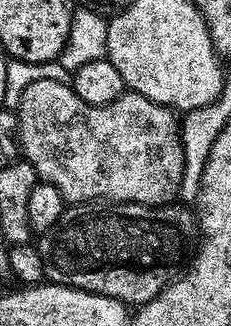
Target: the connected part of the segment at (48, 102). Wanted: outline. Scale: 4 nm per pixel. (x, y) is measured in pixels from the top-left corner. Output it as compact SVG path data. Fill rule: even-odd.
M36 79L36 83L24 87L16 112L21 156L30 162L41 180L60 191L63 202L94 203L105 199L110 203L164 205L179 196L184 147L180 121L171 106L129 91L107 105L89 105L70 85L56 83L56 79Z

